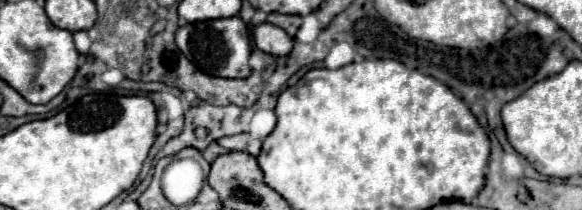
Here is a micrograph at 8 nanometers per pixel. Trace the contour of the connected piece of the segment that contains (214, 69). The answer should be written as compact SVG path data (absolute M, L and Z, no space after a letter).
M240 16L234 18L218 18L218 20L206 20L206 22L192 22L182 24L174 34L176 46L180 52L202 72L210 76L222 76L222 78L246 78L250 76L248 56L250 56L250 38L248 28L242 22Z

